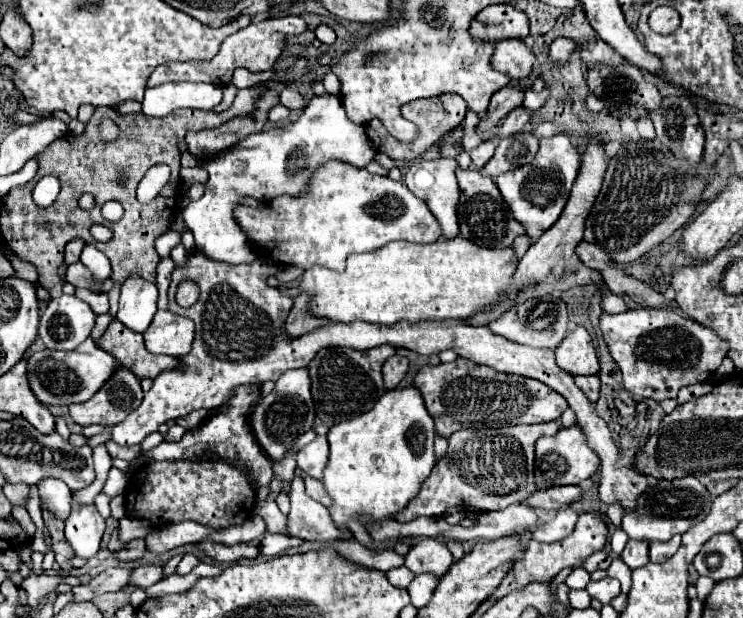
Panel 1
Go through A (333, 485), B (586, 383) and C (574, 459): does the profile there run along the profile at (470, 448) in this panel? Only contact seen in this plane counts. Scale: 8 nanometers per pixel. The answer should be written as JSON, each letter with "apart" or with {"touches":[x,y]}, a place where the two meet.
{"A":{"touches":[418,491]},"B":"apart","C":{"touches":[548,435]}}

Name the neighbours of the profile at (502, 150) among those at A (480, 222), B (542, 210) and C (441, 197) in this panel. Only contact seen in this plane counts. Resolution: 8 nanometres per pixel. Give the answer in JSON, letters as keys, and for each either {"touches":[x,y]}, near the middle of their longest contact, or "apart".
{"A":{"touches":[484,176]},"B":{"touches":[523,164]},"C":"apart"}

